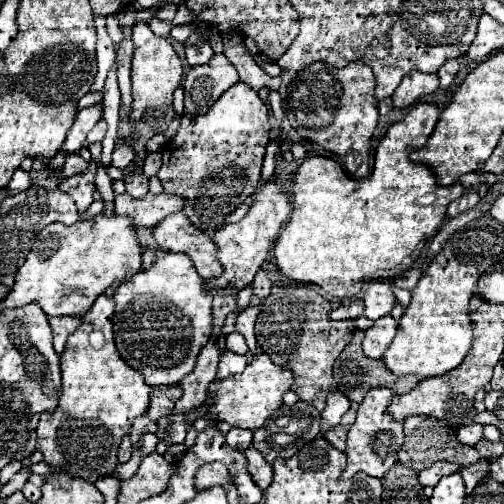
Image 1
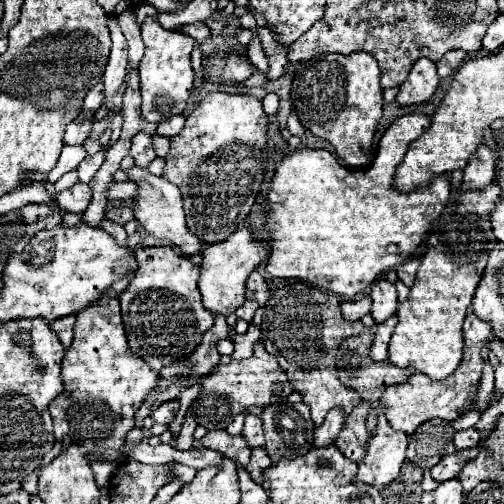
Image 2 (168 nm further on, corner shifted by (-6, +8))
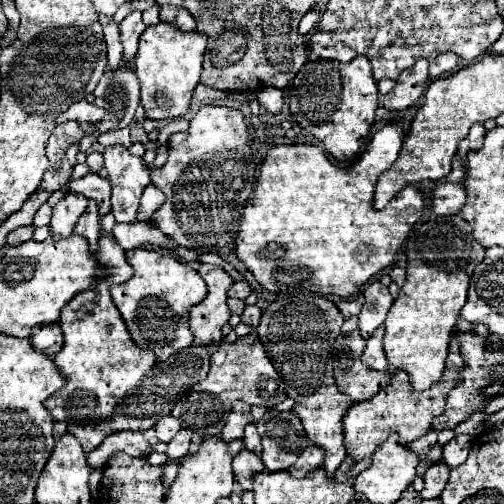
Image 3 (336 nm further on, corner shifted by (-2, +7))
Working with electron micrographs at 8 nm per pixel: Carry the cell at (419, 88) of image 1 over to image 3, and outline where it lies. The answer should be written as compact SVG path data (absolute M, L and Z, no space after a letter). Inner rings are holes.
M418 59L410 69L404 69L396 81L396 89L384 97L386 109L408 109L414 105L428 87L428 61Z

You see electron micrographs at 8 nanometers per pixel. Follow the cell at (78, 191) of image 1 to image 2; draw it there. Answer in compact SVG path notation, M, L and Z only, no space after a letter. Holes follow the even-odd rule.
M76 182L72 188L64 190L58 194L56 198L56 204L62 212L70 212L70 214L82 214L88 204L92 200L92 192L90 192L90 186L88 184L82 184L82 182Z

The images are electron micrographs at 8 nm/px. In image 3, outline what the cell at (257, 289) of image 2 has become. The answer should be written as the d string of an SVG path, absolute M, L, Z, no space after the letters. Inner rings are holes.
M240 279L240 281L236 281L234 285L232 285L232 289L228 291L228 295L230 297L240 297L242 301L248 297L252 293L252 287L248 285L248 281L246 279Z

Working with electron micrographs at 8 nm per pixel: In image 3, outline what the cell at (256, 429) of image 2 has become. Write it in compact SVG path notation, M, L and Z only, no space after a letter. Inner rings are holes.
M254 423L246 425L246 429L244 429L244 447L246 447L246 449L250 449L252 453L256 453L256 455L260 455L260 453L262 453L260 435L258 435L258 431L256 431L256 425L254 425Z

